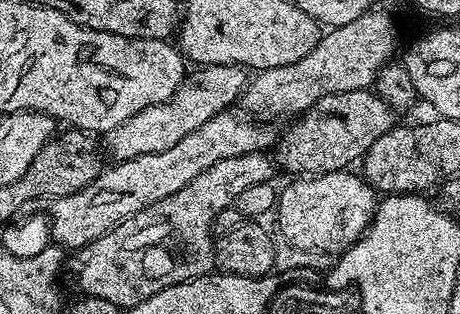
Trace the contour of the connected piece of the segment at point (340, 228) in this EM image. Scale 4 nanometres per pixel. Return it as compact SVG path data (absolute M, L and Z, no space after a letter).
M344 169L290 180L276 198L277 233L280 237L288 240L288 244L308 252L333 256L345 252L368 229L379 204L376 191L362 174L350 173L354 172Z

